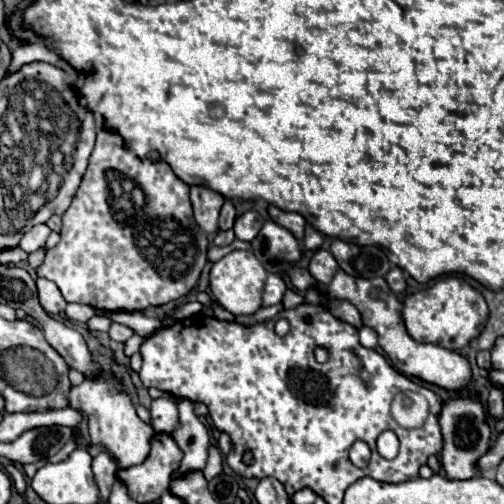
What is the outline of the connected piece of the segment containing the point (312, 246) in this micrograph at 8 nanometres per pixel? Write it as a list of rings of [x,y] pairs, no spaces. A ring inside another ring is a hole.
[[[307,224],[305,226],[305,236],[303,236],[303,246],[309,248],[309,250],[319,250],[321,242],[323,242],[323,236],[311,224]]]

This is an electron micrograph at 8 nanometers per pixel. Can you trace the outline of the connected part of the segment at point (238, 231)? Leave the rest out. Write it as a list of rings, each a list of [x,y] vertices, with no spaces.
[[[249,210],[249,212],[243,212],[235,220],[233,232],[235,232],[235,238],[245,240],[245,242],[251,242],[259,234],[259,228],[261,226],[263,226],[263,218],[255,210]]]

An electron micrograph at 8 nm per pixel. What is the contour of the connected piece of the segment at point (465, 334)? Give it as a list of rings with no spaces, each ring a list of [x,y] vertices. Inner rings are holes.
[[[457,276],[439,278],[425,290],[419,290],[405,298],[403,302],[403,318],[405,328],[417,342],[439,344],[447,350],[461,350],[467,346],[479,332],[483,332],[483,324],[487,324],[487,304],[483,296],[471,288],[471,284]]]

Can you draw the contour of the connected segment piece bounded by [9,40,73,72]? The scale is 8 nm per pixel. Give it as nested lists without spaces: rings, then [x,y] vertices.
[[[37,40],[37,42],[33,42],[33,44],[15,48],[13,60],[11,60],[11,66],[9,66],[9,72],[15,72],[15,70],[19,70],[23,64],[37,62],[37,60],[55,64],[55,66],[59,66],[59,68],[63,68],[63,70],[73,70],[71,64],[67,64],[67,60],[63,60],[63,58],[59,56],[59,52],[55,52],[53,48],[47,48],[47,42],[45,42],[45,40]]]

